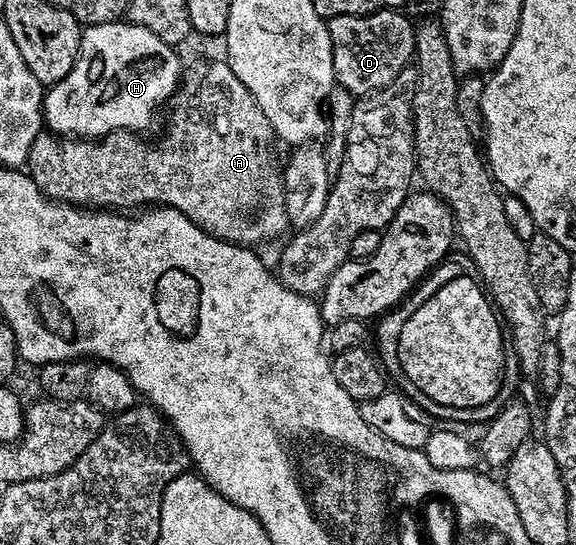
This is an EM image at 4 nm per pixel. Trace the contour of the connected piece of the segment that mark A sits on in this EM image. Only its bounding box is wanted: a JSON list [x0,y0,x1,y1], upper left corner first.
[26,59,289,246]

